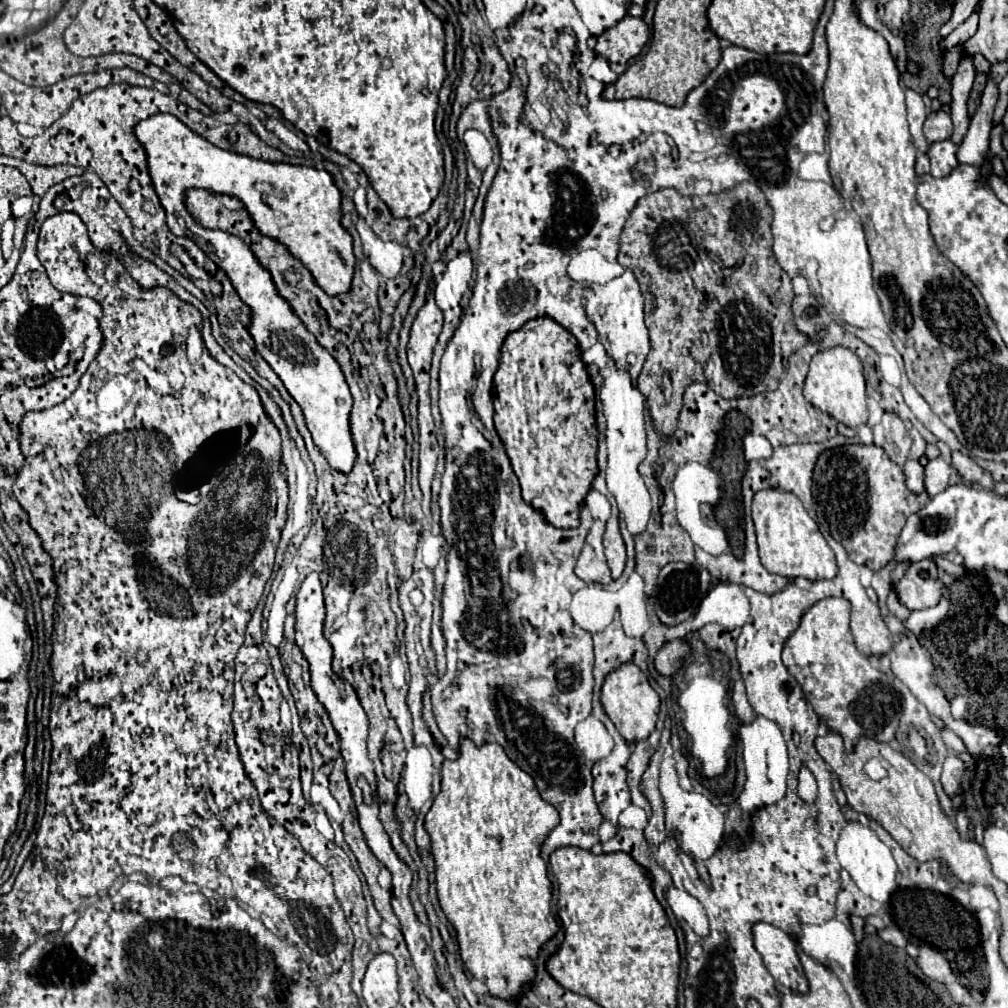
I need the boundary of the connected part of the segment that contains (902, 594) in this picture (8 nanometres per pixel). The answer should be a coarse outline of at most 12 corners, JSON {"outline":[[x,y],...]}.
{"outline":[[930,558],[910,564],[892,588],[908,610],[932,608],[942,582]]}

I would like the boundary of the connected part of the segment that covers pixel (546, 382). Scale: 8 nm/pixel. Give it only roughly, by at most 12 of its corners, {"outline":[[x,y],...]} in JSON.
{"outline":[[552,318],[508,334],[494,426],[522,498],[576,528],[594,386]]}

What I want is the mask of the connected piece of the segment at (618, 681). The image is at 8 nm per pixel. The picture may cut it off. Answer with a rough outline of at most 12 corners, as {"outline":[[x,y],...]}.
{"outline":[[620,664],[602,684],[600,702],[616,730],[644,740],[660,698],[644,672]]}

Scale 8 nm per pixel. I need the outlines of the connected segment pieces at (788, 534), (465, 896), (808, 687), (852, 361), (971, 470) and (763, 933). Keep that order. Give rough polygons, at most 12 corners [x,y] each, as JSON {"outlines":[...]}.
{"outlines":[[[792,492],[754,494],[762,566],[826,580],[836,560]],[[460,740],[424,828],[460,958],[518,998],[558,932],[560,822],[496,742]],[[850,602],[812,604],[782,662],[852,750],[890,742],[894,678],[858,652]],[[854,352],[816,354],[804,396],[838,422],[868,422],[866,382]],[[952,452],[952,466],[968,482],[992,488],[992,476],[970,456]],[[754,924],[754,948],[786,990],[808,990],[792,936]]]}

